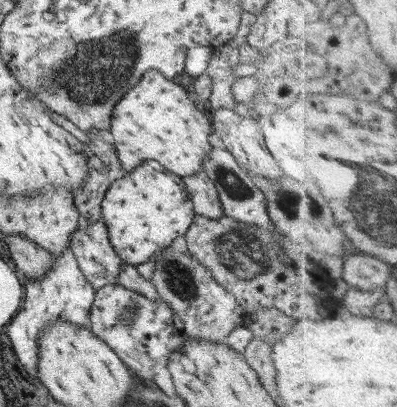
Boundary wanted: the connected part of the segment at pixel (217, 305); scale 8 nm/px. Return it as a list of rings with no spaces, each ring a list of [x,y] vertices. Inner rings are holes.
[[[171,246],[162,248],[152,255],[156,266],[151,282],[158,295],[184,323],[184,332],[188,336],[213,344],[224,344],[229,333],[244,323],[244,311],[232,294],[221,286],[211,271],[207,270],[190,252],[177,251]]]

